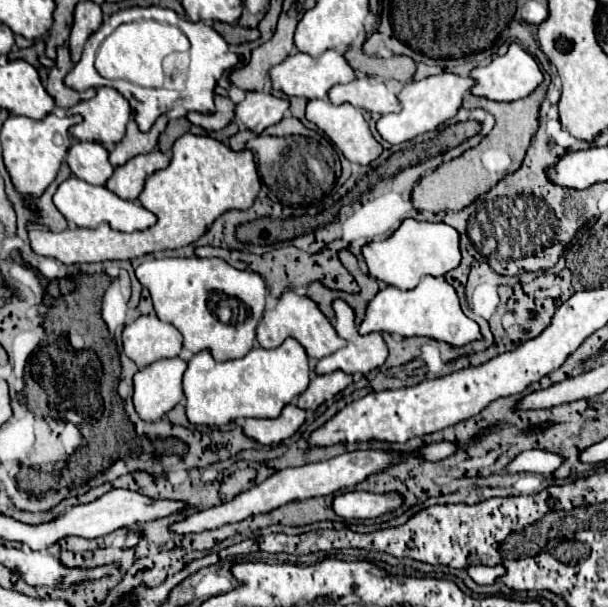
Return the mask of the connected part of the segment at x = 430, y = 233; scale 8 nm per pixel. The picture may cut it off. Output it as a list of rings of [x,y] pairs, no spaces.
[[[405,219],[399,229],[383,241],[371,241],[361,249],[367,263],[369,275],[399,289],[413,289],[421,277],[433,275],[441,277],[455,269],[461,261],[459,253],[459,233],[445,223]]]

